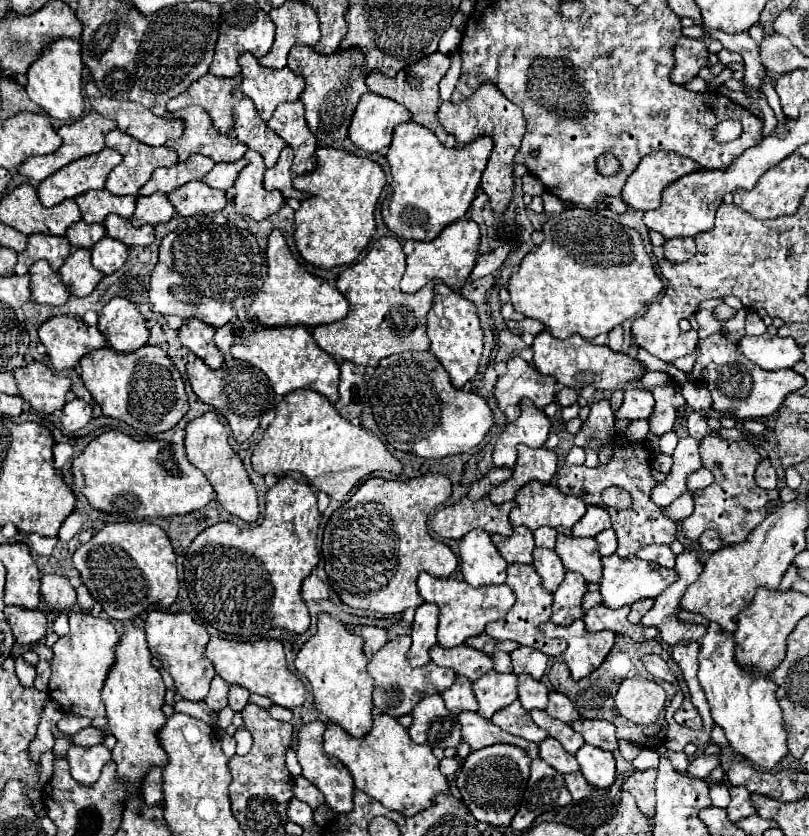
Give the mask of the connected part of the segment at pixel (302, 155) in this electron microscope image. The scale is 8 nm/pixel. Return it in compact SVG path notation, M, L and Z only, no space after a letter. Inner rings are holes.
M301 98L279 104L267 124L293 148L293 152L295 152L293 168L291 168L293 174L307 174L307 172L315 170L317 138L307 128L305 106L303 106Z

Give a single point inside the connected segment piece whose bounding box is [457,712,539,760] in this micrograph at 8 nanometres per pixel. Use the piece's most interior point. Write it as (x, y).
(478, 732)

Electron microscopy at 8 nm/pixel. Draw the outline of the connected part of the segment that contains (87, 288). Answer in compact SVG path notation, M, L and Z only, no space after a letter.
M75 248L59 268L59 274L73 296L89 296L103 278L103 274L91 264L91 250L87 248Z

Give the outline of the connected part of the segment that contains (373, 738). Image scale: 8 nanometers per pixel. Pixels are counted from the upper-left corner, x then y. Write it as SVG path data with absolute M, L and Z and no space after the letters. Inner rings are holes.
M387 714L373 716L373 728L363 738L353 738L335 722L325 722L323 748L329 756L339 758L349 768L359 790L377 798L385 808L397 810L405 816L415 816L419 810L425 810L439 792L449 788L431 748L415 744L409 738L409 730Z

